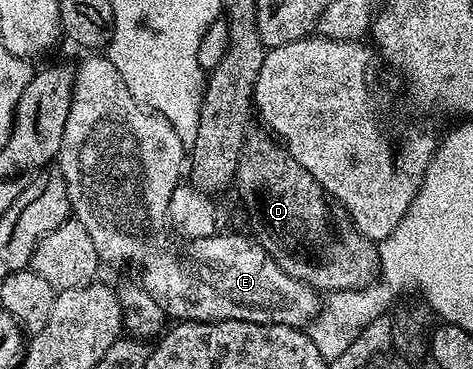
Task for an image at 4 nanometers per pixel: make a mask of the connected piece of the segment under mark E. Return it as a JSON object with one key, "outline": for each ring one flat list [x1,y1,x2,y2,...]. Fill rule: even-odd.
{"outline":[[87,53,83,60,80,61,79,67,74,68,75,84,73,85,73,93,71,94,71,104,69,105,69,118,65,121,65,129,63,130,63,140,61,141,61,149,59,150,59,158,57,160,58,174,63,176,65,185,67,186,67,202,69,211,73,218,81,225,85,225,85,229,89,232,89,238,93,240,93,249,97,249,100,260,104,264,107,263,136,263,137,266,143,267,143,275,147,278,146,286,149,288,156,301,163,307,164,312,168,316,172,315,172,320,186,321,189,323,216,323,217,321,225,321,226,319,236,319,237,321,253,321,254,323,272,323,273,325,285,325,286,327,306,328,311,320,319,314,321,306,320,298,317,296,315,288,305,285,301,281,297,281,293,277,289,277,289,273,285,273,278,265,269,257,269,253,254,238,246,239,243,235,223,235,224,233,216,233,209,239,193,239,190,240,189,247,192,251,175,252,171,247,163,247,162,231,163,223,168,222,167,210,169,209,169,201,173,197,173,189,180,186,179,170,185,167,185,143,184,140,177,137,177,133,173,129,173,125,169,125,169,121,164,115,154,114,143,108,133,97,133,93,129,93,129,89,125,85,125,81,121,81,121,73,117,73,117,65,113,65,113,61,103,53]]}

